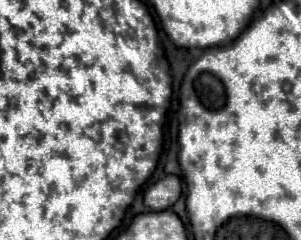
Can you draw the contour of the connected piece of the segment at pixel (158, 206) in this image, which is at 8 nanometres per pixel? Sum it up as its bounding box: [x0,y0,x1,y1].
[144,176,182,210]

